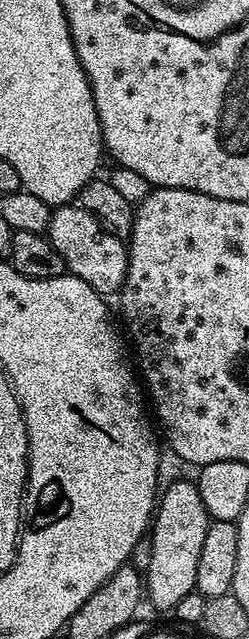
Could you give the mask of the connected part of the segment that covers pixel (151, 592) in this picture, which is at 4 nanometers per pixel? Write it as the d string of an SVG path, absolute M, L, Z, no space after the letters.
M191 479L189 480L176 480L168 489L161 491L158 496L158 503L155 513L152 517L152 523L150 525L150 540L152 536L152 545L148 548L148 576L146 572L146 600L147 603L152 603L156 608L168 608L168 610L175 610L178 606L178 602L182 602L182 598L186 598L186 594L190 594L194 591L196 586L196 579L198 578L198 558L202 555L202 545L206 539L206 530L210 523L210 517L206 506L202 506L202 494L198 494L195 483Z

